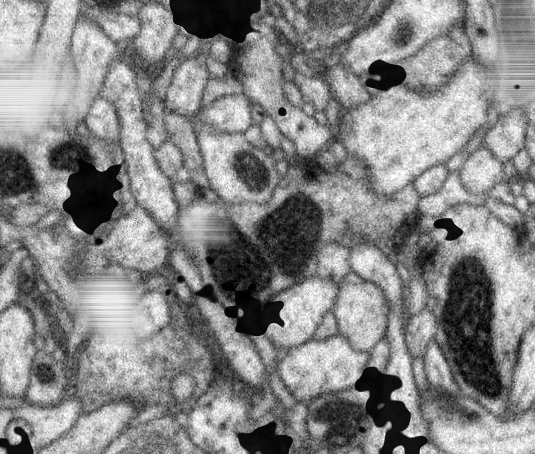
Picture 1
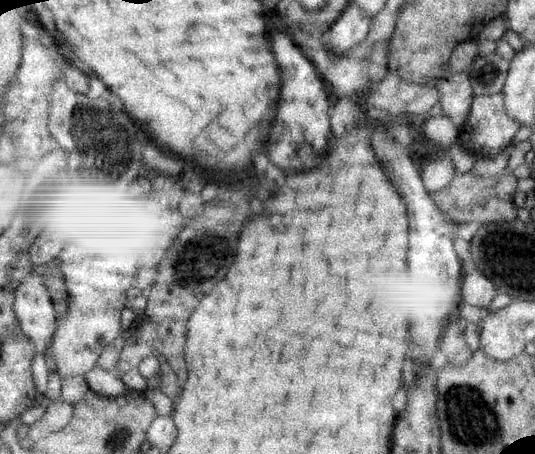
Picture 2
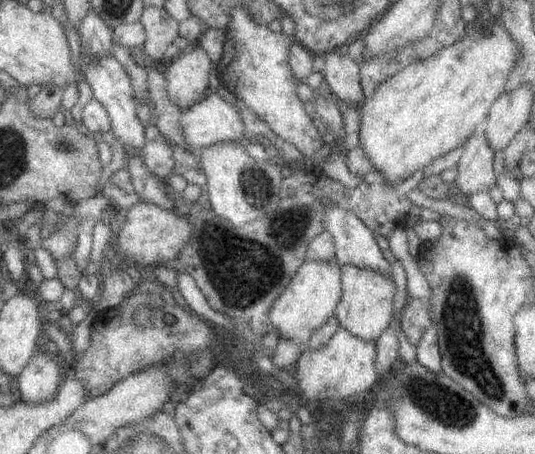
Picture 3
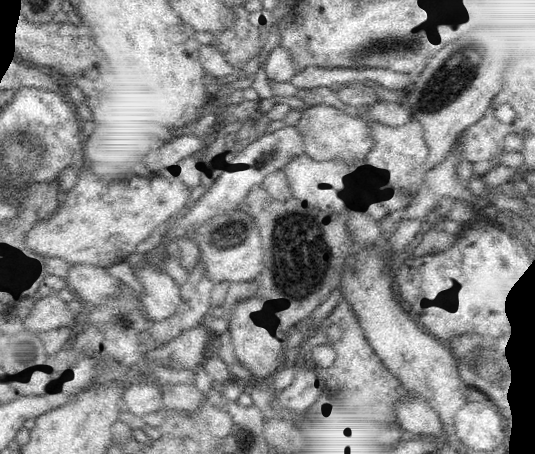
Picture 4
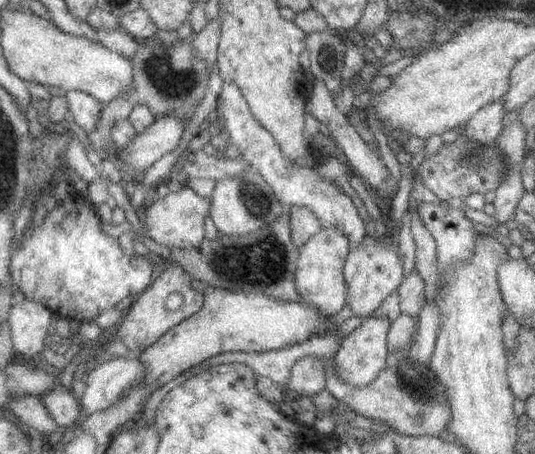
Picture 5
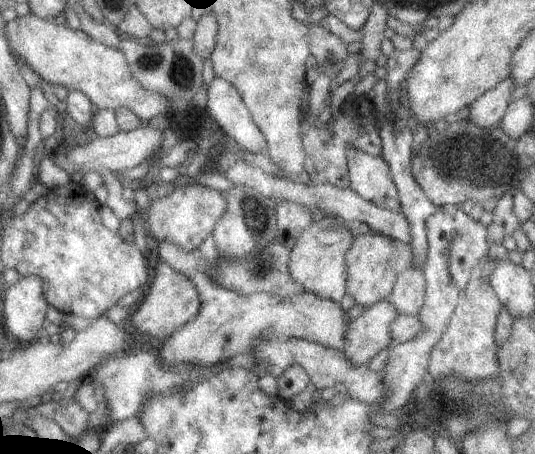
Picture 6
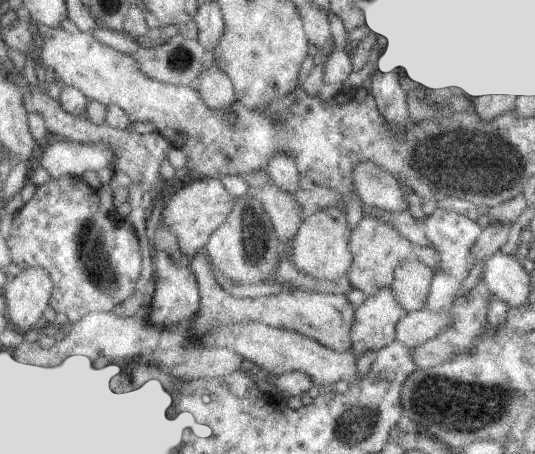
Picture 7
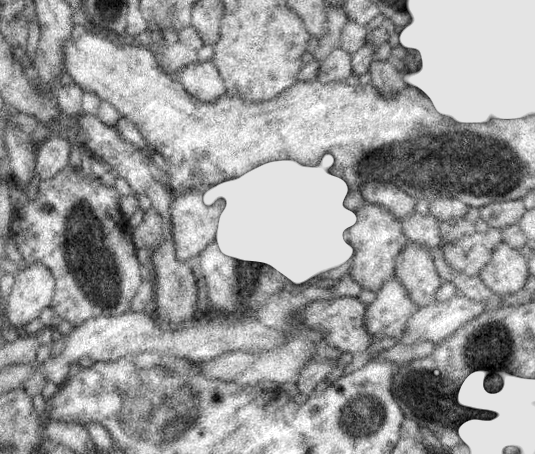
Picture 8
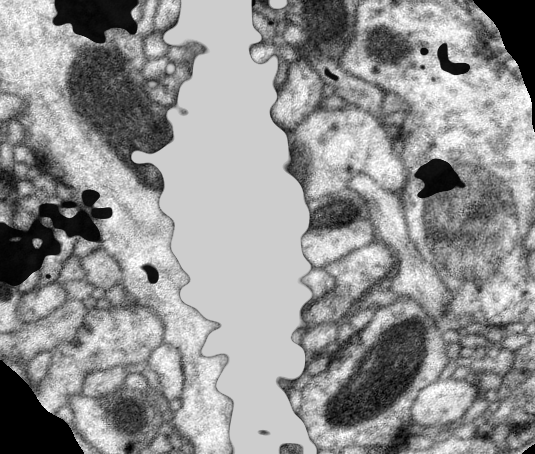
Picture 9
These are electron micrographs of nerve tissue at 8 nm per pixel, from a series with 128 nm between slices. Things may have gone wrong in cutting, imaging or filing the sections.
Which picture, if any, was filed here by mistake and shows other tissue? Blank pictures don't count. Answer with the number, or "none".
2

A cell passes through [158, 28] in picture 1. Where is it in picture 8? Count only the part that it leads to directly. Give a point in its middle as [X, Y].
[169, 4]

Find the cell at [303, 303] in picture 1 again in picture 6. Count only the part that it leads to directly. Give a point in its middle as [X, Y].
[317, 262]

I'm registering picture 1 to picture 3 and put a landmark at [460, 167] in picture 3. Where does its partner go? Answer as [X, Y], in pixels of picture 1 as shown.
[468, 161]

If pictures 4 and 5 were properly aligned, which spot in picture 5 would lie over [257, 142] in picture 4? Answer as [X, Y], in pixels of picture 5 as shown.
[355, 207]

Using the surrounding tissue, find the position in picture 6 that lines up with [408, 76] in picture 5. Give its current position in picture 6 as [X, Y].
[411, 75]

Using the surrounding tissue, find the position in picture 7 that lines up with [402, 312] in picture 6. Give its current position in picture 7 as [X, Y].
[402, 312]

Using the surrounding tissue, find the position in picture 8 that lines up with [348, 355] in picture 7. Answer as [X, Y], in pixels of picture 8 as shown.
[355, 352]

